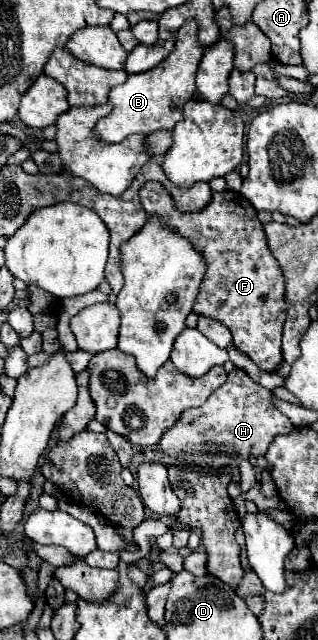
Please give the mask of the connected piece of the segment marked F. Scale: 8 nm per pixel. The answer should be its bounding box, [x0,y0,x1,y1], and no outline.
[140,181,286,371]

